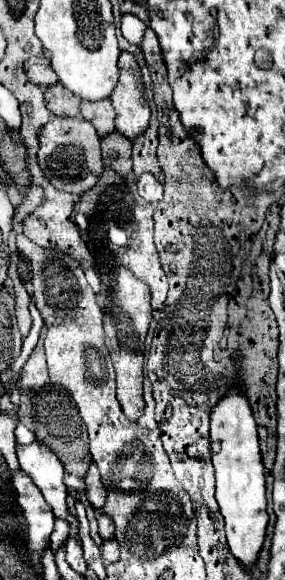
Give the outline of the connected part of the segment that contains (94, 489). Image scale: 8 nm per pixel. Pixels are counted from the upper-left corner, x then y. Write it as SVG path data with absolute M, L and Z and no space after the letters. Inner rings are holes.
M95 464L89 466L89 472L87 472L87 476L83 480L87 484L87 500L91 502L91 506L95 506L99 510L105 504L107 492L105 492L105 486L101 482L101 476L99 476L99 470L97 470Z

